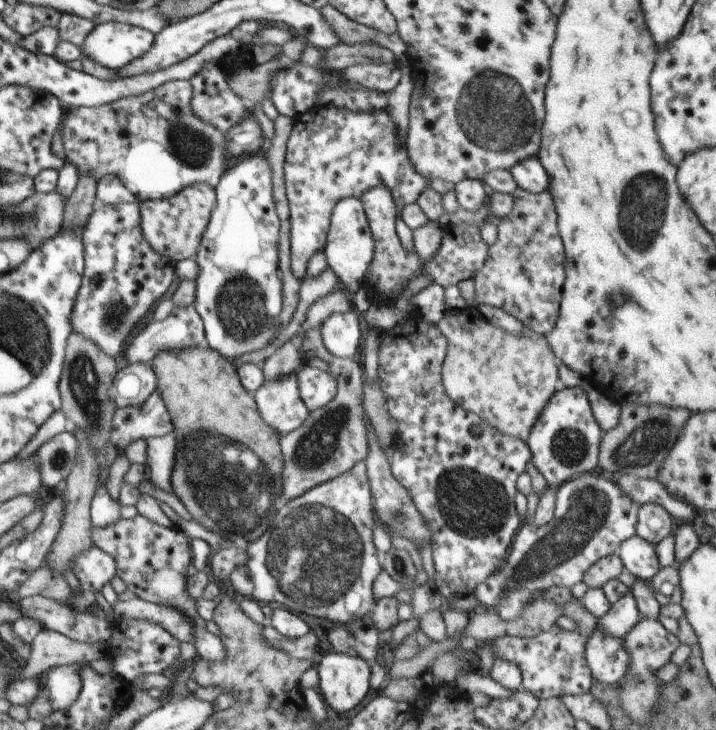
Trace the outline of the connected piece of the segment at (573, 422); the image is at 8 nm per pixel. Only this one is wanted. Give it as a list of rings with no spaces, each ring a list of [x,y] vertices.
[[[560,385],[535,420],[535,425],[525,441],[530,447],[531,460],[536,470],[546,479],[548,486],[559,487],[582,473],[599,471],[599,446],[603,435],[604,430],[594,418],[586,391],[582,387]]]

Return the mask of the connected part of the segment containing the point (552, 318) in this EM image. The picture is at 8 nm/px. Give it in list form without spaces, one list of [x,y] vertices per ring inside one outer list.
[[[517,187],[512,210],[497,224],[498,238],[489,246],[484,266],[473,276],[477,304],[497,306],[526,327],[547,335],[558,320],[565,283],[565,248],[559,235],[552,196]]]

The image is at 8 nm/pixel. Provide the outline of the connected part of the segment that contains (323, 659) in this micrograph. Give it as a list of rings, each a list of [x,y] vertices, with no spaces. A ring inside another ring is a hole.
[[[330,652],[317,658],[319,688],[329,711],[336,714],[351,714],[362,706],[368,690],[371,690],[369,678],[371,665],[360,657]]]

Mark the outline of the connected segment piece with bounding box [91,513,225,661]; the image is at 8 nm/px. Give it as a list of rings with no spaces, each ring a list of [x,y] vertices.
[[[137,513],[134,518],[120,517],[113,525],[93,527],[92,542],[95,547],[114,557],[116,574],[126,583],[128,595],[140,597],[154,604],[174,607],[193,626],[193,645],[198,657],[209,661],[221,661],[225,657],[223,642],[210,633],[205,620],[198,614],[196,601],[186,591],[186,570],[192,564],[190,537],[178,527],[164,527]]]

